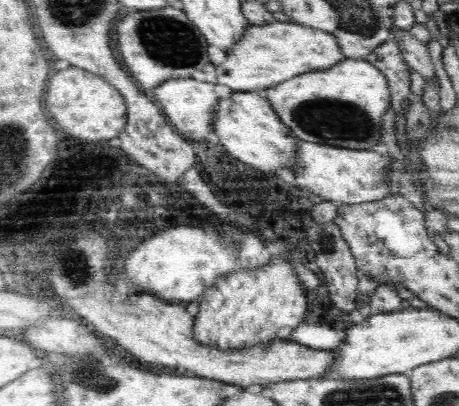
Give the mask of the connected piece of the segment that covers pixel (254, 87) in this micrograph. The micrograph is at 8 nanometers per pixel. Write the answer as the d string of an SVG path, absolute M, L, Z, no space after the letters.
M279 21L264 26L251 27L234 54L226 56L226 63L216 66L218 83L227 92L263 93L299 75L334 69L349 58L339 44L339 37L330 32L293 22Z

